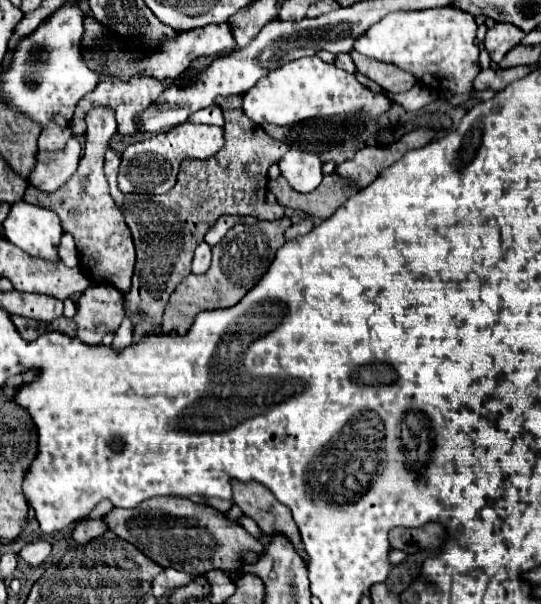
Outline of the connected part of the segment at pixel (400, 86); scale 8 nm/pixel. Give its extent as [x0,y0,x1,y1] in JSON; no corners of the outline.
[350,51,416,93]

